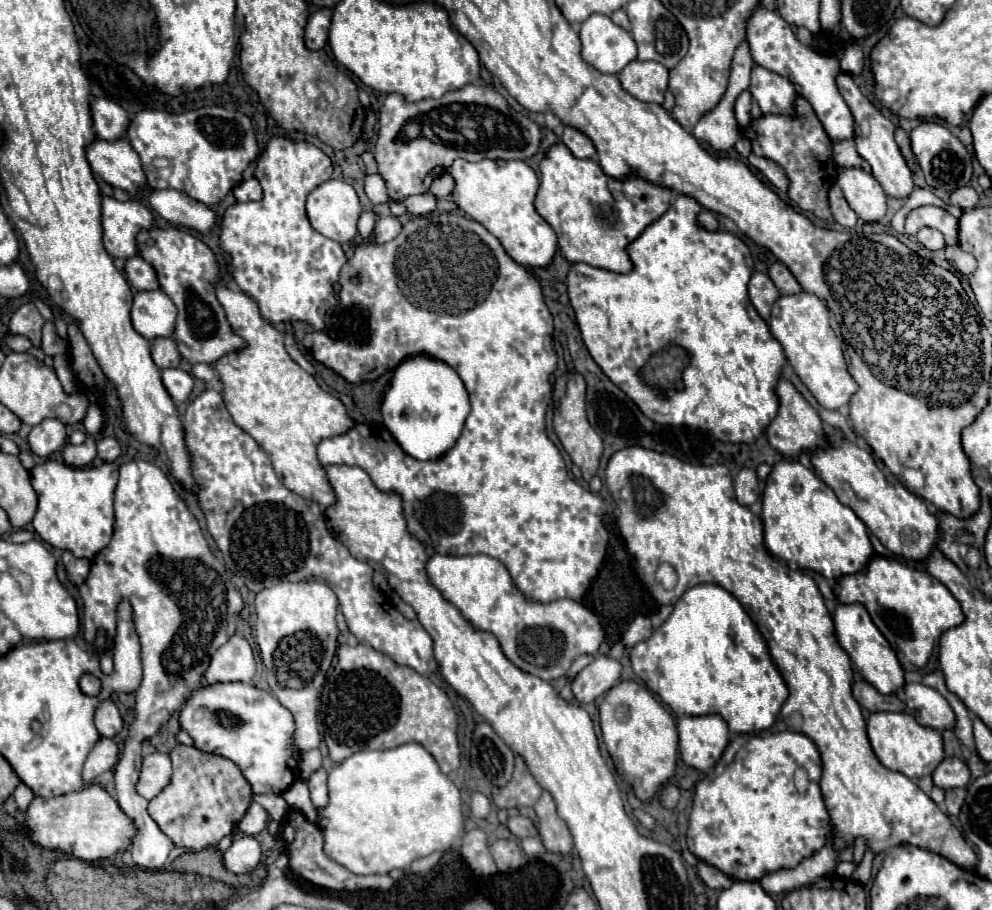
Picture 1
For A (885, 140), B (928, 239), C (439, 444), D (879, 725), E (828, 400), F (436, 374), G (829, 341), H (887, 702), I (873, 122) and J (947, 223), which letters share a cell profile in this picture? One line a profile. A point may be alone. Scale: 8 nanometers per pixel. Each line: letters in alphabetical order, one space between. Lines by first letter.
A I
B
C F
D
E G
H
J

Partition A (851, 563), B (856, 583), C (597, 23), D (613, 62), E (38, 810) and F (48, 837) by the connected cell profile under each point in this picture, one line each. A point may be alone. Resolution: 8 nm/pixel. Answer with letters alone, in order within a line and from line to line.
A
B
C D
E F

